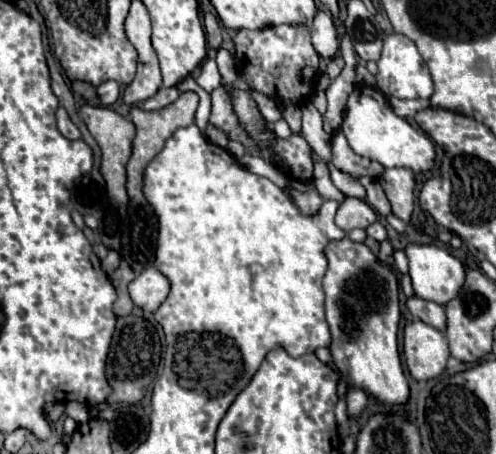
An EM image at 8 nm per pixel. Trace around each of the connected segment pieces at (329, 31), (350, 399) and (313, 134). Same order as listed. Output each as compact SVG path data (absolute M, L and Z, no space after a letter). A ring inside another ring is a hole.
M319 11L311 25L311 43L323 59L333 59L339 53L339 39L335 25L327 11Z
M349 387L345 399L347 399L347 411L349 411L349 415L359 417L361 411L365 409L365 405L367 405L367 395L361 389L357 389L357 387Z
M305 103L303 105L303 137L323 161L329 161L331 135L323 131L321 113L315 109L313 103Z

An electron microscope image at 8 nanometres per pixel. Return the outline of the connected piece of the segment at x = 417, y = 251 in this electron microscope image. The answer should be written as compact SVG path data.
M409 243L405 247L405 255L409 259L409 275L413 279L413 291L415 291L415 295L427 297L429 301L445 305L463 287L465 269L447 249L437 247L437 245L415 245L415 243L411 245Z

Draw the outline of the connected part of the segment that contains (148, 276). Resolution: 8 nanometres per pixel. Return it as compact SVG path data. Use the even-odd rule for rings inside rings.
M155 267L145 269L139 277L135 277L129 285L129 295L131 301L143 309L153 313L167 297L169 293L169 281L167 277L163 277L163 273L159 273Z

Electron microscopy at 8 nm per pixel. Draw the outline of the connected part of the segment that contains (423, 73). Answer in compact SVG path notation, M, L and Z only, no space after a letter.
M391 33L385 43L383 43L383 51L381 51L381 59L377 61L379 65L379 73L377 73L377 85L379 89L387 95L399 97L399 99L429 99L433 93L433 79L417 45L399 35L399 33Z

